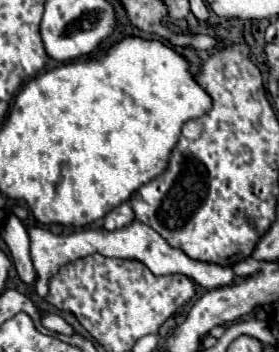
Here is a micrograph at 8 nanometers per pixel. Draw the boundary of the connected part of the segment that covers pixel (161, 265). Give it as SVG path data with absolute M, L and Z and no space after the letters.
M133 220L127 228L121 228L121 230L115 230L115 232L81 230L81 232L67 234L67 236L55 236L49 230L39 228L39 225L35 225L35 228L29 230L29 236L31 236L31 258L33 258L33 266L37 270L37 286L35 286L35 290L37 290L37 294L41 294L41 298L47 296L47 280L61 268L61 264L75 262L77 258L91 256L91 254L101 254L101 256L111 256L111 258L139 260L153 274L185 274L185 276L189 276L191 280L195 280L197 284L201 284L205 288L229 286L229 284L235 282L235 272L231 268L191 260L181 250L169 246L151 226L147 226L143 222L137 222L137 220Z

